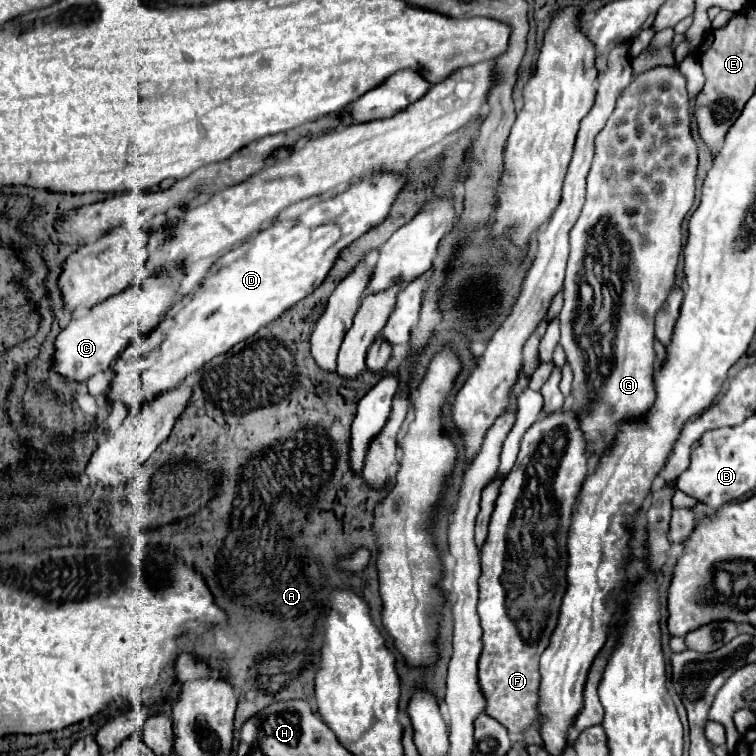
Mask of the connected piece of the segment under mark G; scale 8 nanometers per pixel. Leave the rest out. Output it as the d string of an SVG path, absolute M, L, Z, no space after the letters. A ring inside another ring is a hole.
M660 66L632 78L612 118L596 136L596 156L588 174L586 204L570 234L570 260L564 280L564 306L560 312L560 344L574 372L574 410L580 414L580 426L592 442L590 450L596 456L600 448L594 444L600 436L606 440L602 448L608 448L616 434L616 426L626 418L638 418L648 412L656 398L652 384L656 358L652 346L654 314L674 286L674 270L682 246L680 224L694 202L696 154L698 148L688 126L686 80L670 66ZM604 216L610 218L630 248L628 270L622 276L622 306L612 330L598 328L590 334L576 334L572 312L578 306L578 272L582 270L588 246L586 236Z

